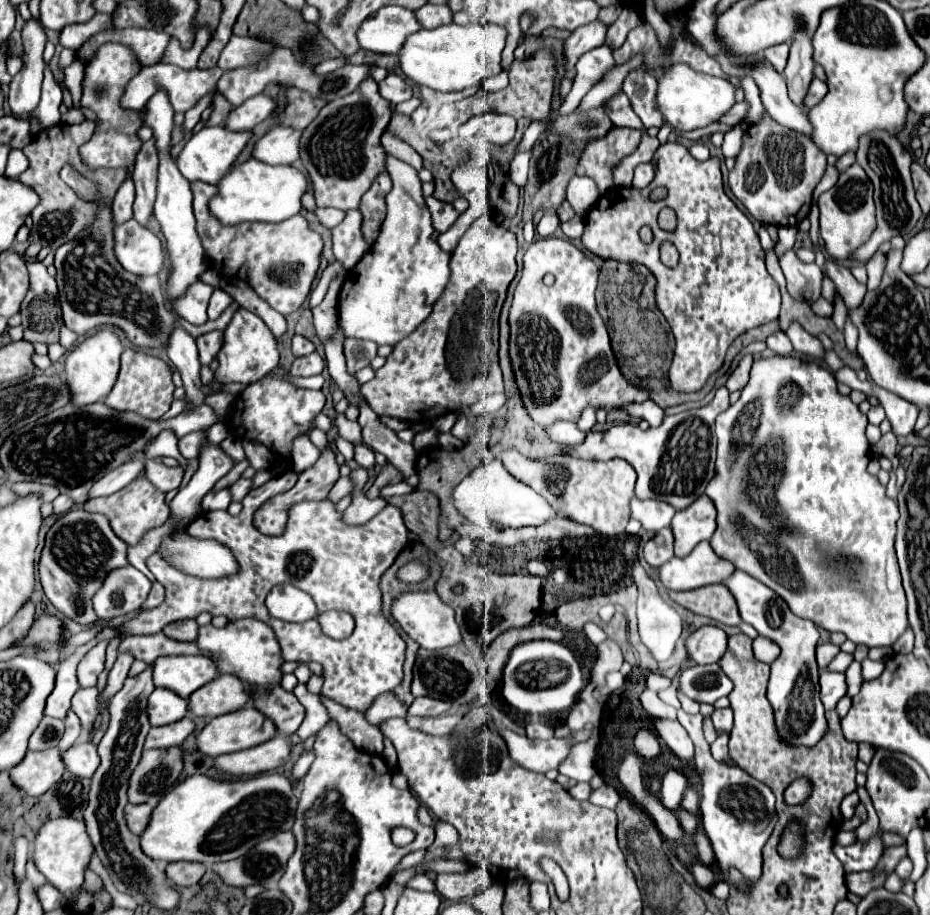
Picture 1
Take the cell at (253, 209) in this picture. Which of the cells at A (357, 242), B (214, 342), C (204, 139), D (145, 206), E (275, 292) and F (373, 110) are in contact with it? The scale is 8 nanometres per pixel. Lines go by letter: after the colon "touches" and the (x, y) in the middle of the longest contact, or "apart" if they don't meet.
A: apart
B: apart
C: touches (225, 174)
D: apart
E: touches (246, 221)
F: touches (308, 181)

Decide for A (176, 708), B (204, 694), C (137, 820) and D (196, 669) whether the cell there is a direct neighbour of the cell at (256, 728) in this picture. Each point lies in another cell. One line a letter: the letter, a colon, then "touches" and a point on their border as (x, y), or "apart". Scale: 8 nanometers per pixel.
A: apart
B: touches (229, 712)
C: apart
D: apart

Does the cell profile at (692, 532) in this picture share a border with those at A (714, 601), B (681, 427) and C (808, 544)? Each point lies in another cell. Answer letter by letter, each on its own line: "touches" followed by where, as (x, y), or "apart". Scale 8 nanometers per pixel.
A: apart
B: touches (690, 504)
C: touches (716, 513)

